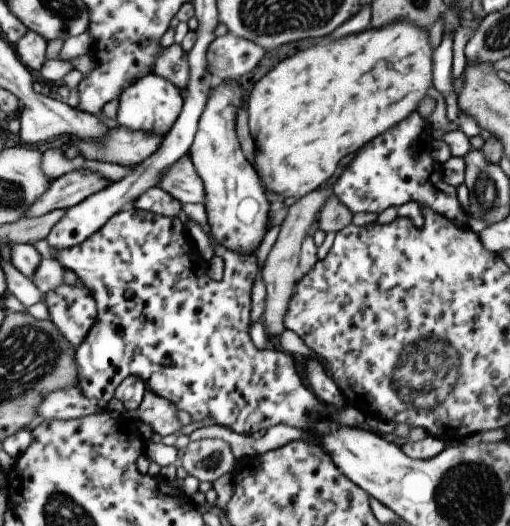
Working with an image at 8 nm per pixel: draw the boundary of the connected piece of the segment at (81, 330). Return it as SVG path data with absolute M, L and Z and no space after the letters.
M77 280L75 285L59 284L43 298L49 319L72 346L85 339L95 321L96 309L91 293Z

